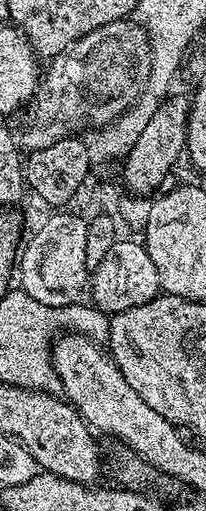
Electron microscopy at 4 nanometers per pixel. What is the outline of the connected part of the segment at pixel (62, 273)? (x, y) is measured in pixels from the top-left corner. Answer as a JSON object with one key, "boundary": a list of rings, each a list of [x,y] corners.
{"boundary":[[[57,210],[37,228],[33,237],[24,241],[19,252],[19,288],[43,306],[65,307],[78,303],[86,295],[91,279],[87,266],[88,219],[69,210]]]}

